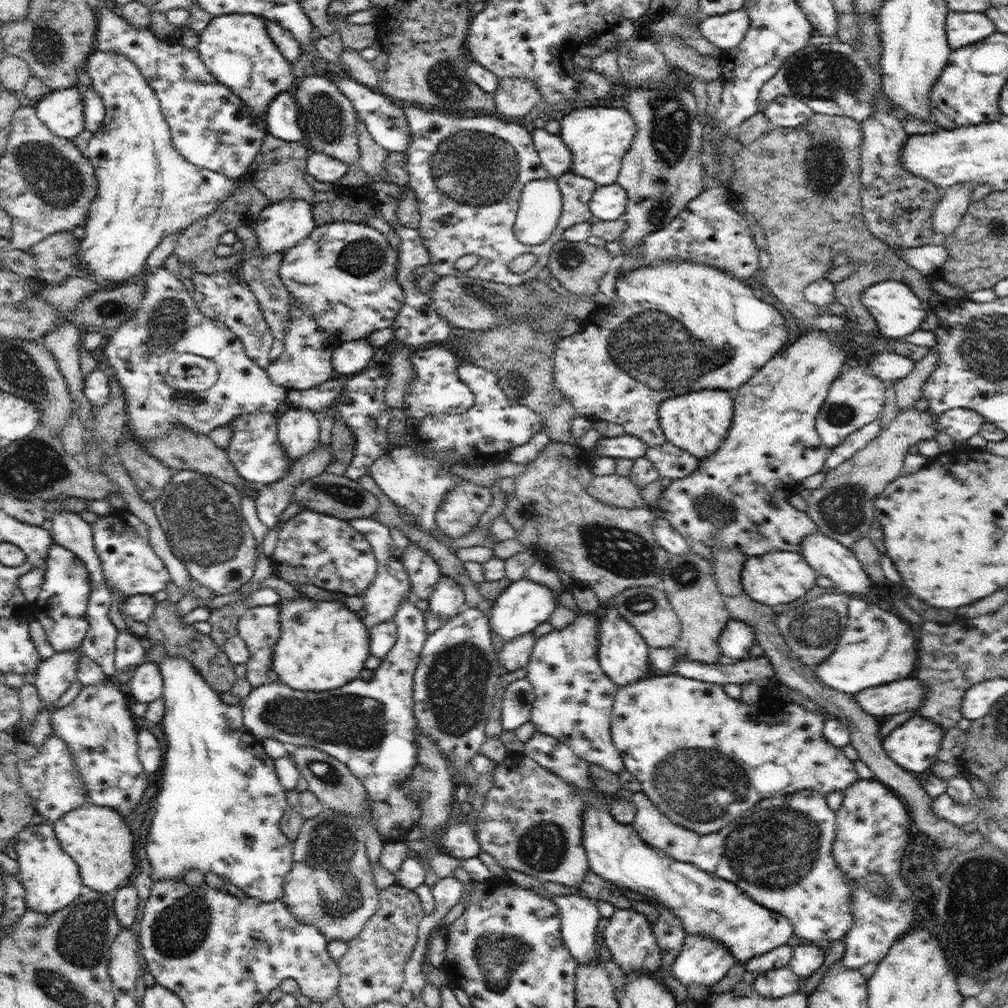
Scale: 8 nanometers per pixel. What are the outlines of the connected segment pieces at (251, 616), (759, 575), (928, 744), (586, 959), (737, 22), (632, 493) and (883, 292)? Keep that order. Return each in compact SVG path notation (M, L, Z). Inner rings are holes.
M266 605L243 609L239 615L238 632L250 651L250 656L246 662L246 680L248 680L253 688L268 683L268 671L273 668L274 645L276 645L276 641L278 641L278 637L280 637L280 633L282 633L282 628L280 628L279 607L277 605Z
M772 549L763 555L747 555L741 582L746 594L752 600L778 609L808 594L817 586L817 577L817 572L806 562L801 553Z
M918 714L882 737L883 750L906 771L923 773L939 761L945 729Z
M576 893L556 895L552 900L556 904L557 910L560 911L562 940L577 964L588 966L590 962L601 962L596 943L597 924L601 918L598 900Z
M741 9L716 17L702 17L699 30L714 46L723 50L738 46L749 25L750 17Z
M615 472L604 476L594 475L592 482L587 486L587 492L599 502L630 510L643 507L645 504L640 490L630 477L617 475Z
M888 278L870 285L861 295L861 302L874 316L879 332L897 340L903 340L908 334L919 330L922 321L926 318L927 305L912 292L910 286L896 278Z

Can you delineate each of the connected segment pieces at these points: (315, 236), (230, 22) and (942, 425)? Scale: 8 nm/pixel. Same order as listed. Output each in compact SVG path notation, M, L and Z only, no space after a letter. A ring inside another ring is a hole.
M332 221L328 224L316 226L307 238L298 242L293 248L290 248L285 254L282 255L279 267L279 276L284 287L289 291L292 298L296 303L305 305L305 310L316 320L318 328L322 332L335 335L340 342L350 342L350 340L360 340L360 338L368 337L371 332L382 330L383 328L391 327L394 324L394 319L403 306L405 297L401 284L397 279L397 265L399 264L399 257L397 251L392 248L390 242L382 232L368 226L366 223L356 223L354 221Z
M239 12L216 15L200 34L197 46L212 76L244 102L243 114L252 118L260 118L276 95L295 86L292 64L284 58L268 34L264 17Z
M956 407L936 417L937 430L944 430L953 440L968 440L980 432L984 417L971 408Z

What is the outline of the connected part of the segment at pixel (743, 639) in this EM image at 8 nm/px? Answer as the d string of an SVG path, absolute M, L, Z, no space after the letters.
M731 618L720 635L718 645L722 655L742 660L748 658L748 652L755 643L756 635L752 625Z

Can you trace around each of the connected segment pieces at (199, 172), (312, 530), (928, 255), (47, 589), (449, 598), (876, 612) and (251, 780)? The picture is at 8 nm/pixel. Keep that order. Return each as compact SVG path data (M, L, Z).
M96 49L88 57L84 69L92 79L94 90L100 94L100 98L103 100L105 106L105 118L102 126L98 128L96 132L93 132L93 136L89 140L87 147L87 157L94 167L98 190L96 198L94 198L92 204L90 204L87 225L84 226L84 229L87 230L87 232L84 232L84 235L86 236L80 241L79 260L81 261L82 267L89 272L89 276L91 276L92 279L98 281L101 284L101 287L104 286L104 284L106 284L106 287L109 287L118 284L126 284L142 275L149 255L154 251L154 248L168 236L168 234L171 234L172 232L182 232L182 230L192 225L192 221L208 217L208 215L214 213L214 211L222 205L220 204L220 201L226 197L230 197L230 193L240 185L240 179L232 180L232 178L226 178L226 176L220 174L220 172L214 172L207 168L198 168L198 166L188 162L184 156L180 156L180 152L174 148L170 127L162 114L160 101L158 100L156 93L154 93L154 89L150 87L148 81L144 78L144 75L140 73L140 69L134 65L134 62L124 56L124 54L120 53L120 51Z
M309 509L298 512L278 528L278 543L270 559L272 574L294 586L313 584L347 596L362 597L377 572L374 551L359 530L338 517Z
M926 244L910 249L896 249L892 247L892 250L908 265L930 278L937 276L949 256L948 250L944 245L934 246L934 244Z
M52 542L46 561L44 584L38 594L36 618L41 622L47 640L55 652L72 651L81 648L89 624L86 616L90 598L90 575L84 567L84 561L72 551Z
M442 575L442 579L438 580L438 585L434 587L434 591L430 594L430 611L448 620L460 613L464 607L465 594L462 585L454 577Z
M850 598L846 624L843 625L838 644L823 664L814 668L816 675L828 687L851 695L870 686L908 677L916 671L919 658L916 642L918 636L912 632L910 624L902 620L904 619L894 610L883 610L862 598Z
M165 655L159 662L160 672L163 676L163 695L165 702L165 714L162 720L162 730L166 735L164 744L164 762L162 772L162 784L160 792L156 797L156 811L150 824L147 844L148 861L150 861L152 872L152 882L158 879L184 879L188 869L200 869L202 873L214 873L222 878L228 878L230 882L243 890L246 895L250 895L260 901L274 901L283 897L283 885L291 872L293 863L293 842L288 840L280 829L280 820L285 814L288 805L286 799L287 791L279 782L277 771L275 770L274 759L272 759L262 747L261 741L250 735L247 728L243 726L243 713L240 705L231 706L224 704L220 694L216 692L198 673L194 664L186 657L172 657Z

